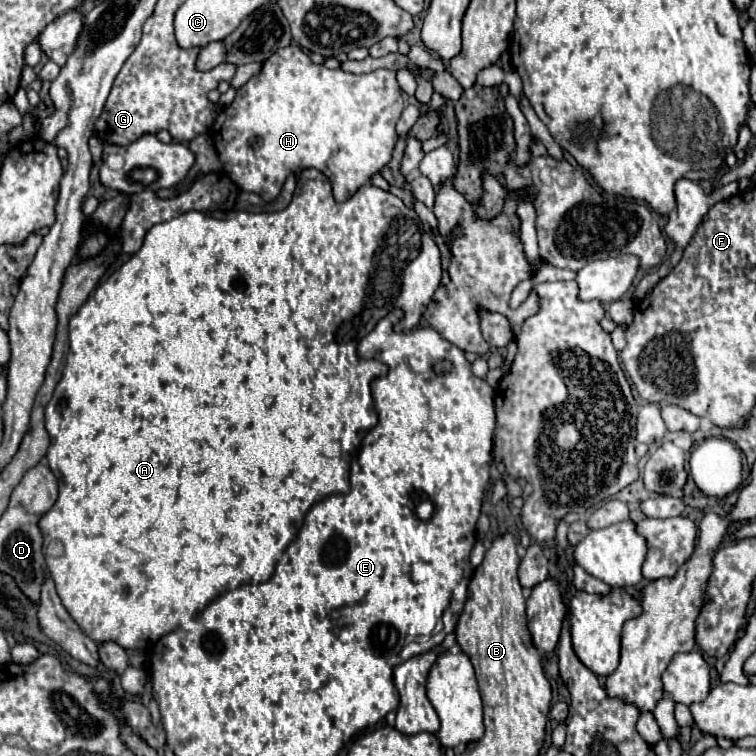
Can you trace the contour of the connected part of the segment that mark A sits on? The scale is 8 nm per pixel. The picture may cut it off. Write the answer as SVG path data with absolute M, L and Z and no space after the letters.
M304 169L298 175L298 187L294 193L292 203L276 213L246 213L246 211L230 211L212 213L200 213L200 211L188 211L182 213L170 221L158 223L154 225L144 239L144 245L138 253L134 253L134 257L130 261L126 261L120 269L116 269L92 295L90 299L80 307L80 311L70 319L70 353L66 359L66 367L62 371L62 379L54 389L54 395L50 399L50 403L46 405L46 429L50 435L50 447L46 453L48 465L54 471L54 475L58 477L58 499L54 503L54 507L42 515L40 519L40 531L44 536L43 550L48 565L48 571L56 583L56 591L58 597L62 599L62 605L66 607L66 611L70 613L70 617L78 623L78 627L96 643L106 643L106 641L114 641L124 649L144 649L150 643L156 643L160 637L168 635L170 631L178 629L184 621L188 619L196 619L204 607L214 601L216 597L220 597L222 593L226 593L228 589L240 587L244 583L260 583L268 577L272 577L274 567L280 559L280 555L286 551L286 547L294 541L296 533L300 531L306 513L310 511L310 507L318 501L322 501L328 495L334 493L346 493L350 491L350 461L352 455L360 449L362 437L378 423L378 415L374 413L374 403L372 403L372 395L370 395L370 383L374 377L378 375L386 375L388 367L378 363L378 361L364 361L356 357L356 347L360 343L360 339L370 333L374 329L374 325L386 317L392 309L402 309L404 311L404 323L408 329L414 329L422 317L422 313L426 311L434 291L440 285L442 279L442 259L440 259L440 249L436 247L436 243L432 241L432 237L428 233L424 233L420 219L416 215L414 209L408 209L398 197L394 197L388 191L382 191L374 185L364 185L356 191L354 197L350 197L344 203L336 203L332 197L332 187L330 181L316 169Z

